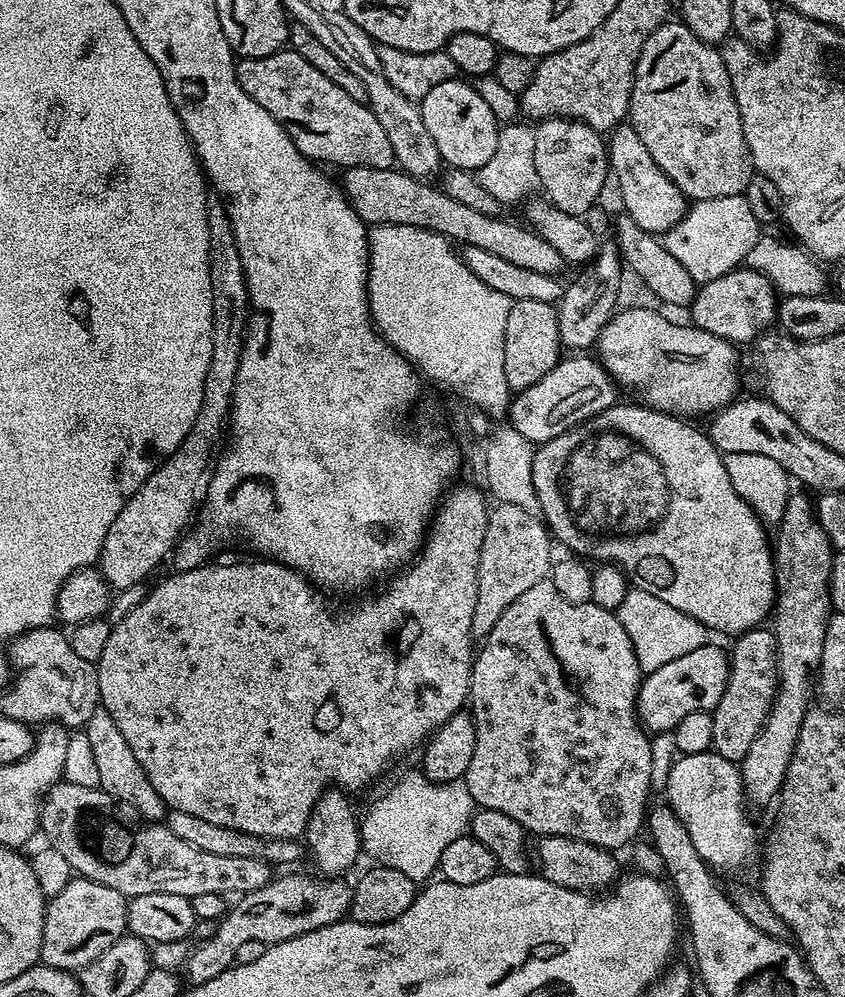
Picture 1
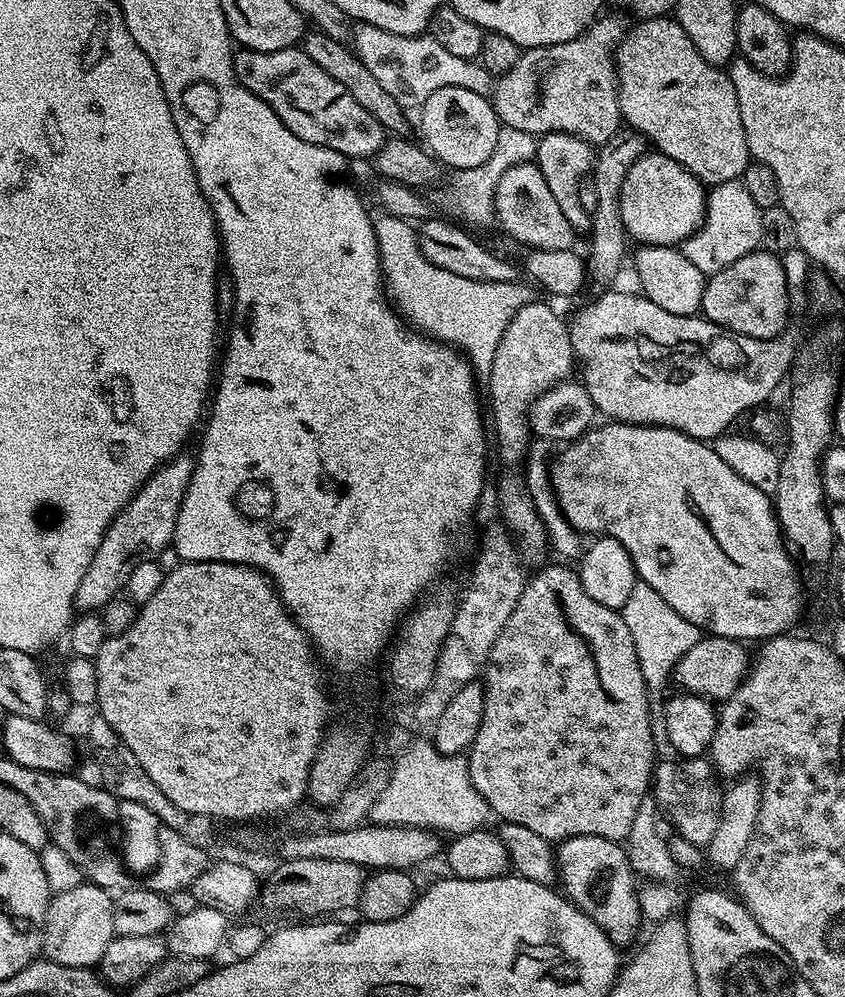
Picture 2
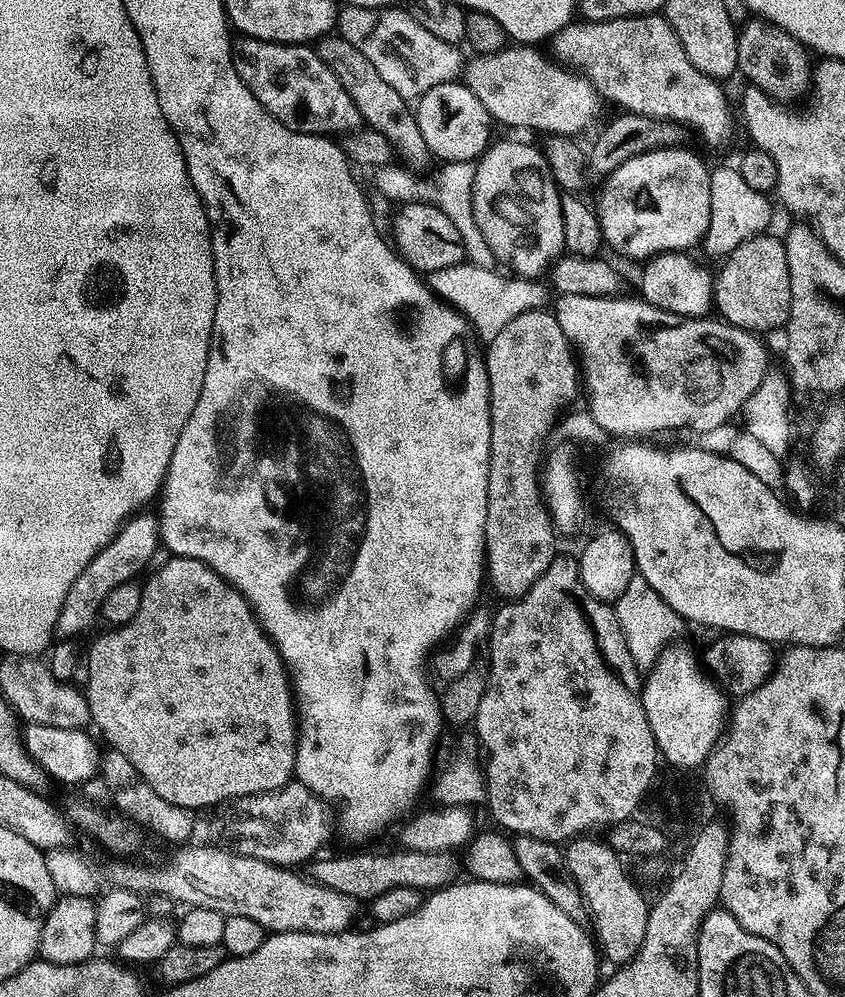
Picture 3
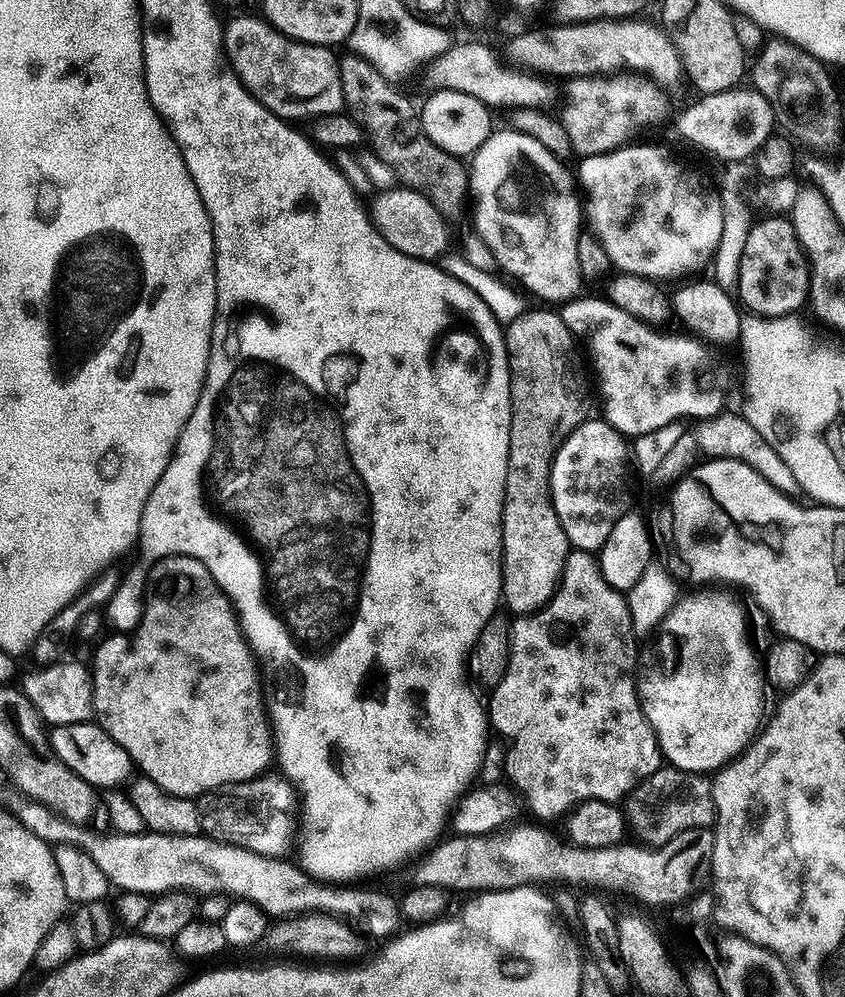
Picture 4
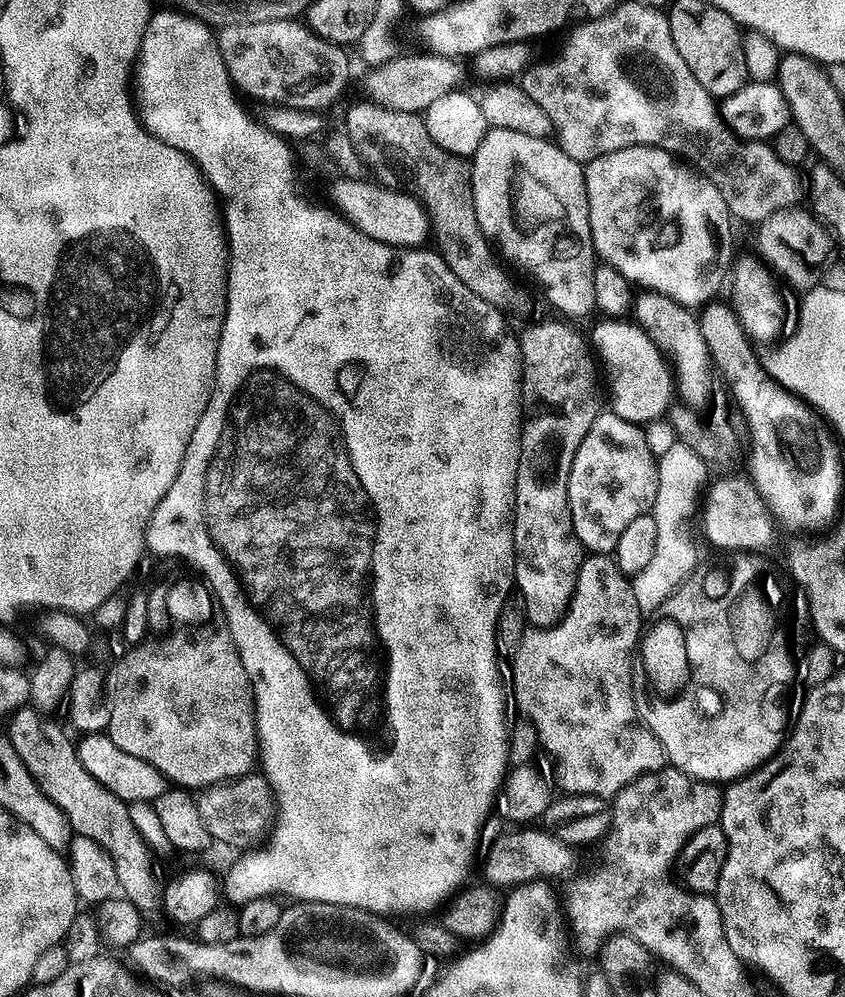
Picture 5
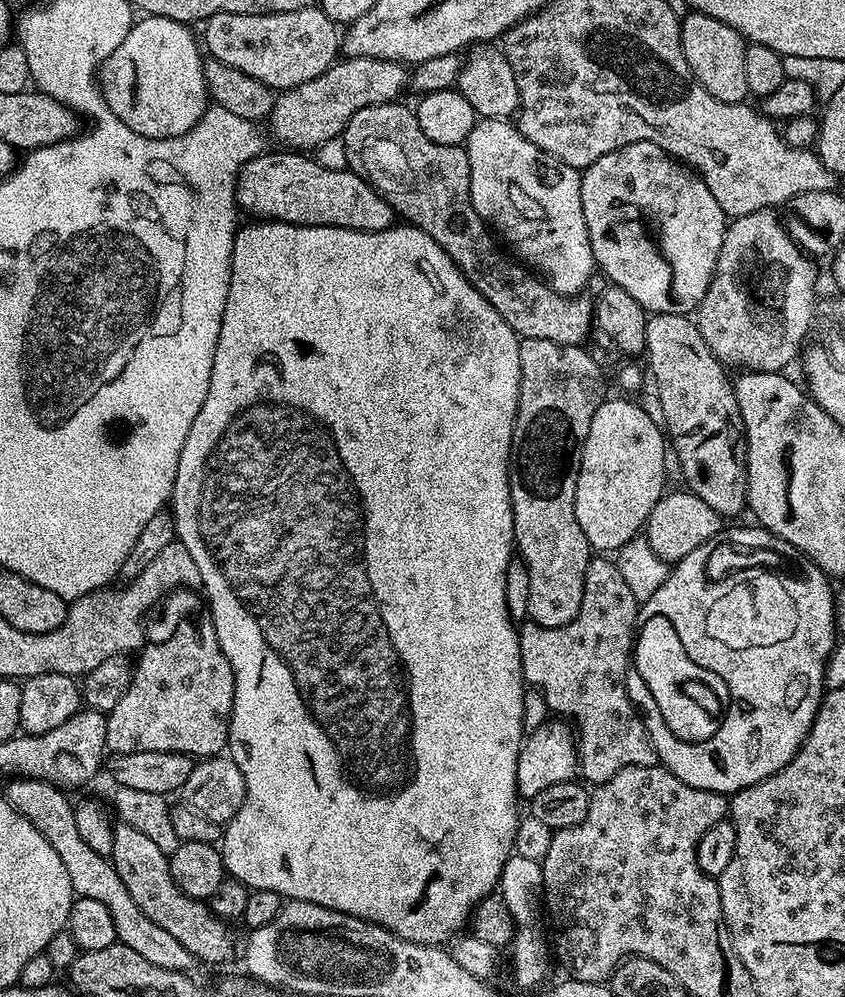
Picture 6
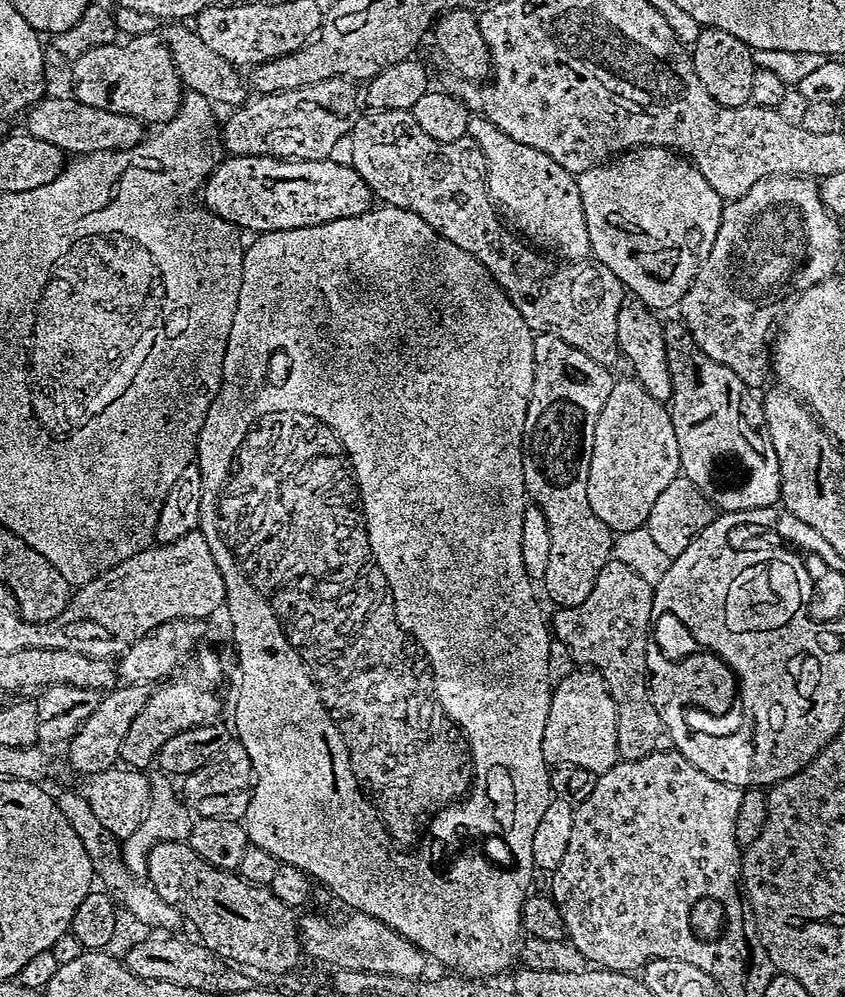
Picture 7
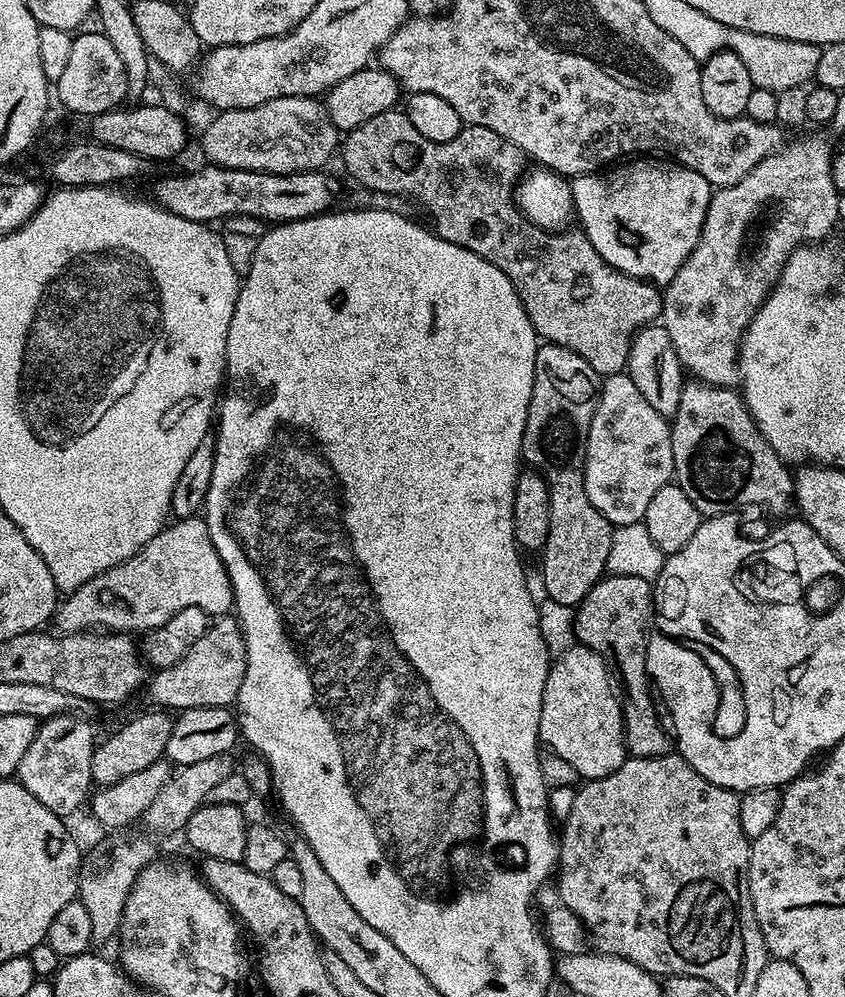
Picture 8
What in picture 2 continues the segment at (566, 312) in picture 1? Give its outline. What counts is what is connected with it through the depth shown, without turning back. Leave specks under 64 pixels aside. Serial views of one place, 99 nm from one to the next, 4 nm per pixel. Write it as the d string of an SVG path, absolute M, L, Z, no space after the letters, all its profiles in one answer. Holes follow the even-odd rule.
M627 126L621 127L608 141L599 145L594 156L594 167L590 173L590 181L597 191L598 206L590 216L590 237L592 245L586 251L586 272L596 284L608 284L620 272L620 267L626 264L626 252L624 256L624 240L626 233L620 214L620 191L622 182L626 182L626 174L630 166L649 151L650 145L641 132L635 132Z

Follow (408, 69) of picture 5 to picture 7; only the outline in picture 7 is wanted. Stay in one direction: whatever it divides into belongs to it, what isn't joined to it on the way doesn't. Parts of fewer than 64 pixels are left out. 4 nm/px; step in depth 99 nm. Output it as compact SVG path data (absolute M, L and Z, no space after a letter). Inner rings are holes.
M344 77L330 78L310 86L285 92L265 92L253 95L239 108L229 111L228 121L222 124L222 148L228 156L273 156L279 160L326 160L338 138L351 133L358 115L356 88Z

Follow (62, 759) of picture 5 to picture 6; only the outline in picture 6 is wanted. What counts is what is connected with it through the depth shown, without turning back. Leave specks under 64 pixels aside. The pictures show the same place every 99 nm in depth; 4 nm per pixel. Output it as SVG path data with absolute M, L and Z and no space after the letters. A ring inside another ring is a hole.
M117 823L113 827L114 846L112 847L111 861L112 865L118 870L118 878L122 878L122 882L126 882L126 890L130 890L130 896L134 898L134 902L141 907L142 912L146 914L150 921L156 922L162 929L169 932L173 938L178 938L182 946L195 956L197 961L205 960L208 964L220 964L223 960L228 960L232 956L232 951L237 951L238 940L232 937L229 921L221 920L211 907L203 900L196 900L193 896L188 896L181 890L172 877L172 871L168 865L170 856L163 853L158 848L157 843L153 839L148 838L141 831L136 830L134 826L128 824Z

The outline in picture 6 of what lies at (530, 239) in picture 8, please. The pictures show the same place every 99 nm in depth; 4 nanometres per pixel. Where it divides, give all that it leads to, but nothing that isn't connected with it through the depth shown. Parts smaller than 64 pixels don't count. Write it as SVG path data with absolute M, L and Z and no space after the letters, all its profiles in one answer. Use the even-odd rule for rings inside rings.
M404 102L371 104L358 110L358 114L354 114L354 118L350 118L350 122L344 127L342 137L346 144L348 168L368 181L413 228L420 228L430 238L434 238L434 242L438 242L438 246L446 250L446 254L456 263L463 276L476 287L478 294L482 294L486 302L490 302L490 306L494 306L494 310L498 310L498 314L506 318L506 322L516 331L517 336L526 340L546 338L559 344L585 343L588 331L593 331L594 328L593 301L587 300L587 295L584 294L558 294L539 275L533 274L515 259L504 260L503 254L496 249L495 242L488 237L489 225L485 224L472 205L467 147L430 142L430 138L422 134L422 126L418 126L415 111L411 107L407 108Z

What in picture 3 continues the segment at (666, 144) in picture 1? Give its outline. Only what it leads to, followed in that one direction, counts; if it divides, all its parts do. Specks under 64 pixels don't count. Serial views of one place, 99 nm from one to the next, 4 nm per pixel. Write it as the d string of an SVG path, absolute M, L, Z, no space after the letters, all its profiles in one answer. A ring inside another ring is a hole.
M663 15L573 22L552 37L550 47L553 52L551 55L557 64L582 74L585 80L591 82L598 96L605 101L621 104L624 112L671 120L681 126L693 124L694 127L700 128L708 140L720 140L728 132L728 100L720 89L723 87L706 74L702 74L702 70L698 70L698 66L694 66L694 62L686 58L686 50L682 50L678 34L674 34Z

